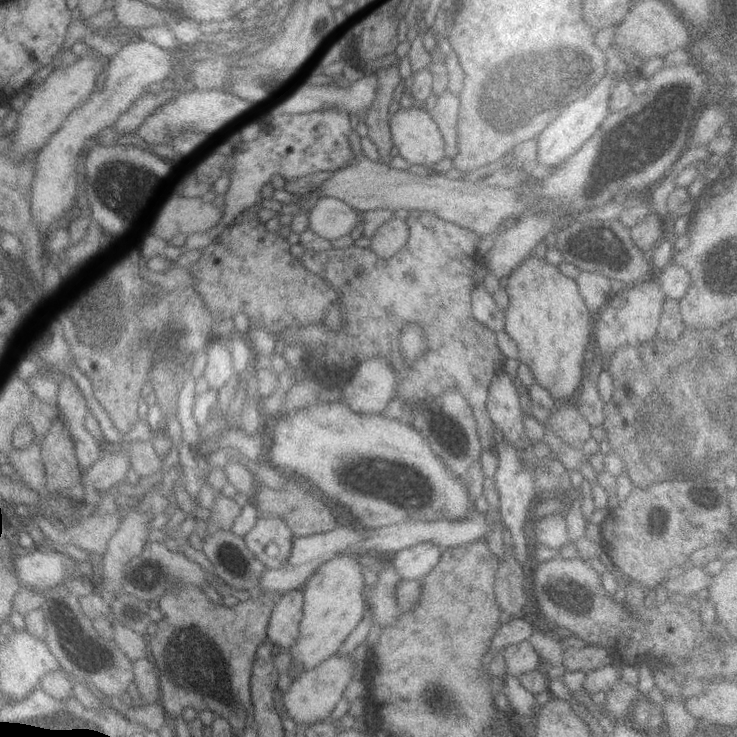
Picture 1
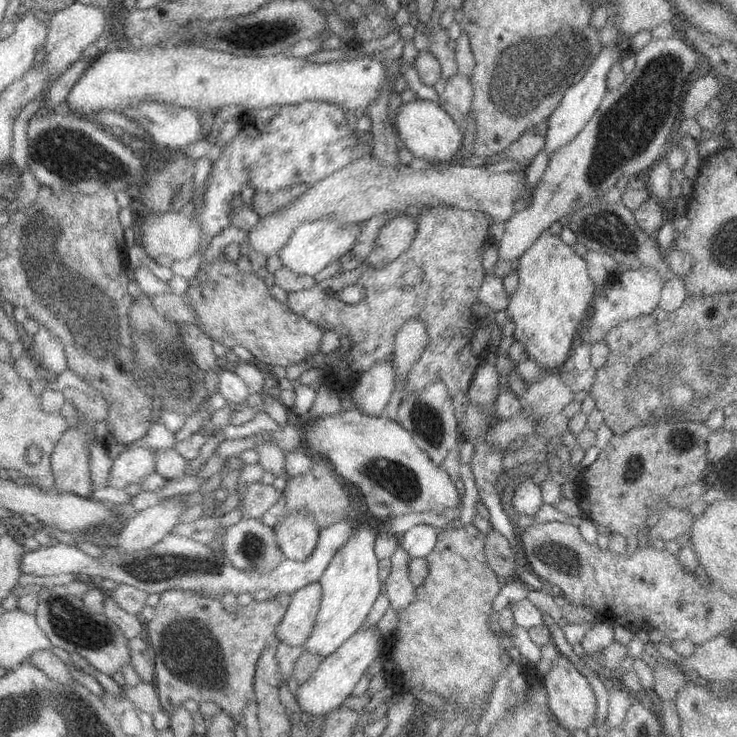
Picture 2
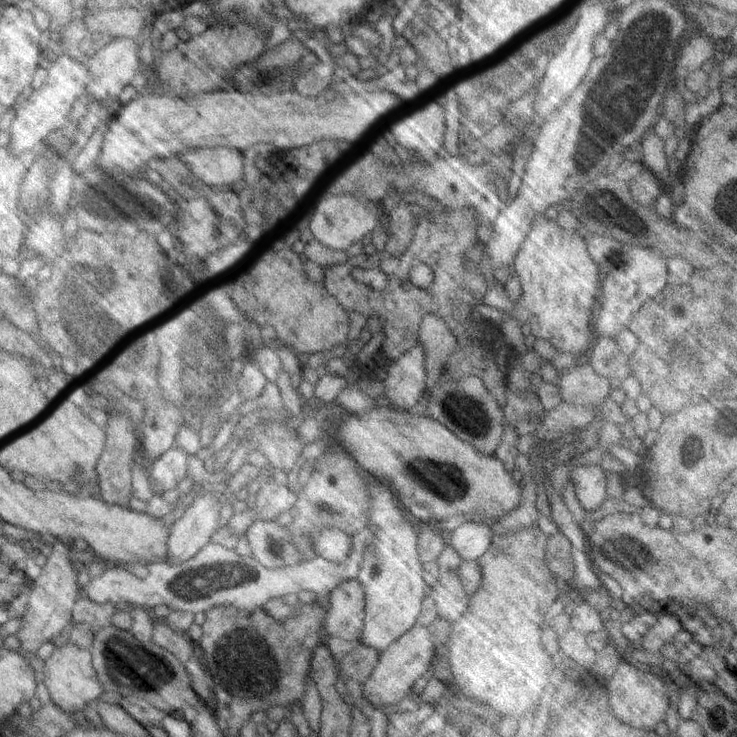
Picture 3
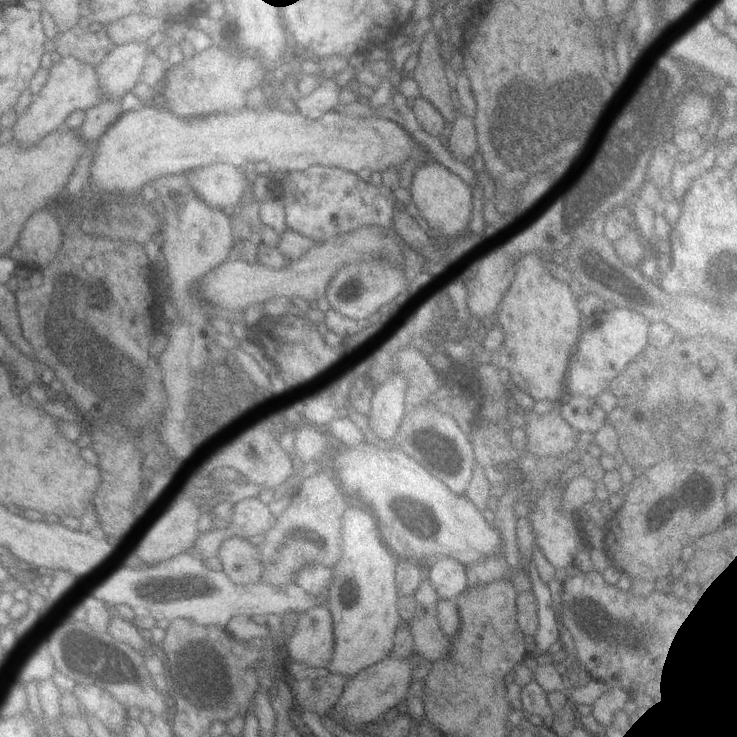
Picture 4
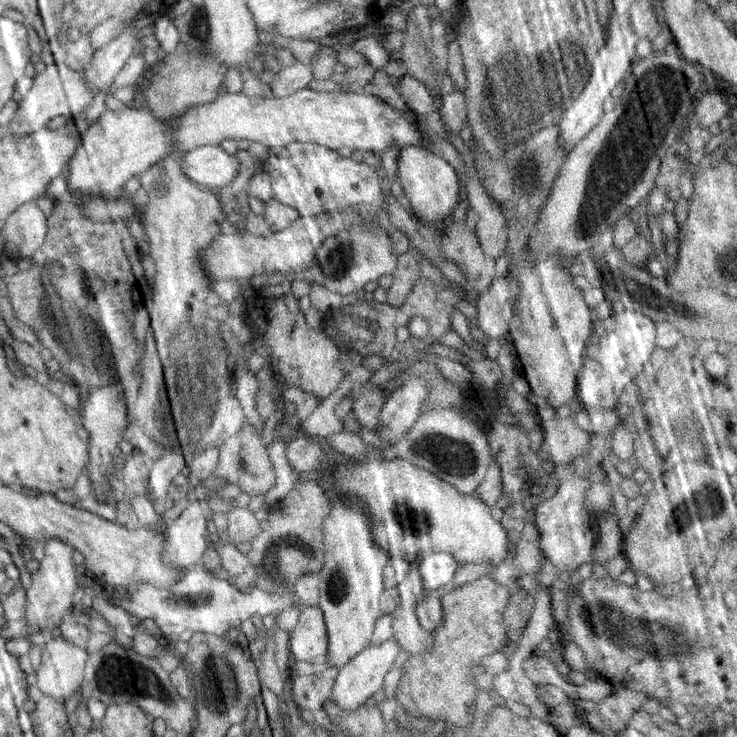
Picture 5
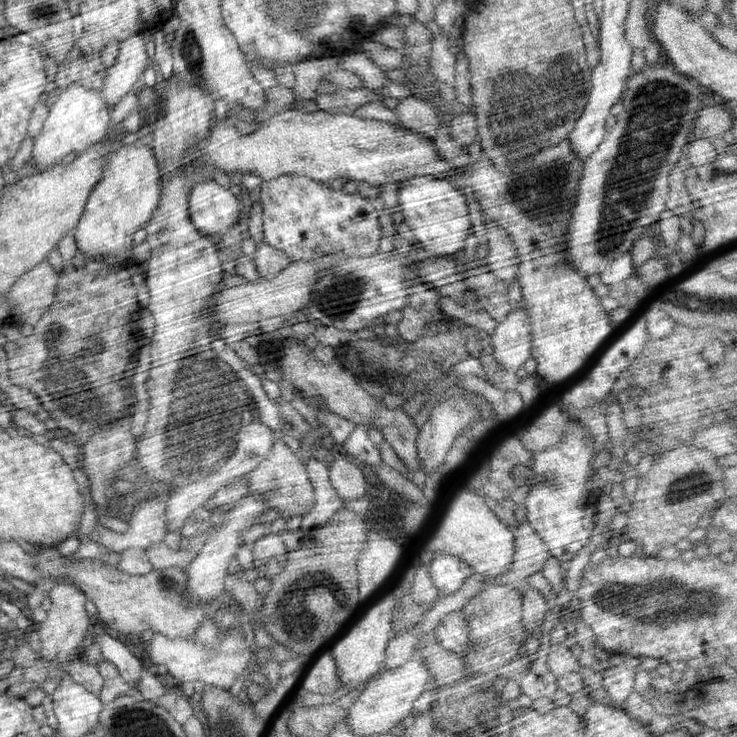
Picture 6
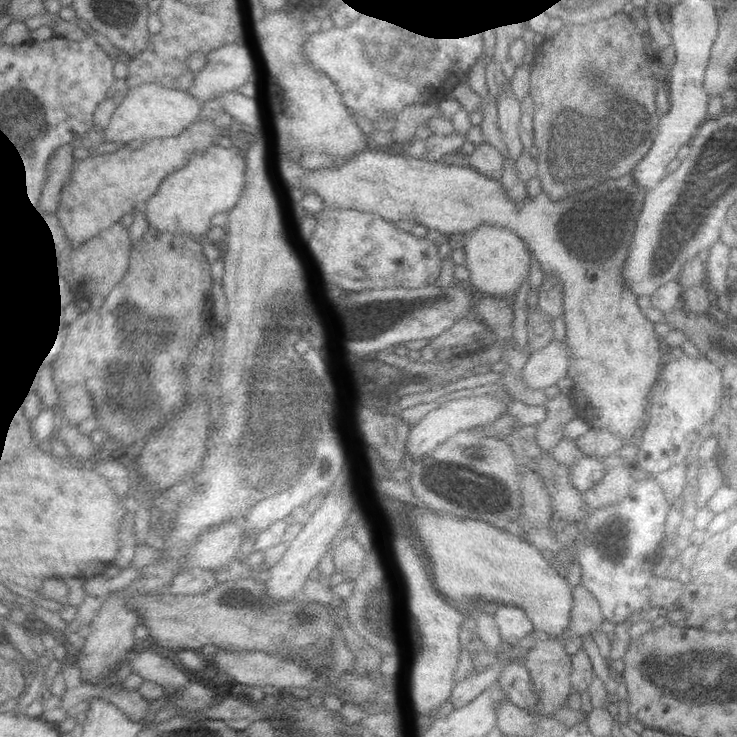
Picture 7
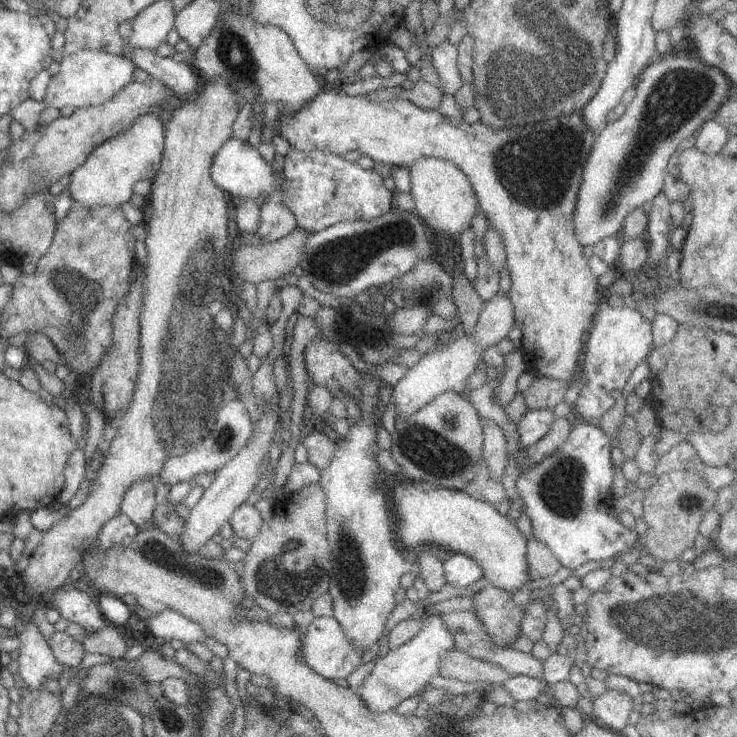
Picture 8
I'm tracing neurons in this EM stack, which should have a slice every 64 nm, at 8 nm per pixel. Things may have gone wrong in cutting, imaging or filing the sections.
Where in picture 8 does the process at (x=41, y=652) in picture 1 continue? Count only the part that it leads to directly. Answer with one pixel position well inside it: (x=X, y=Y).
(x=35, y=663)

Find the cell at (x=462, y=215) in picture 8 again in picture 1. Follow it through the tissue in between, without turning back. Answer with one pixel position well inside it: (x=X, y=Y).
(x=412, y=131)

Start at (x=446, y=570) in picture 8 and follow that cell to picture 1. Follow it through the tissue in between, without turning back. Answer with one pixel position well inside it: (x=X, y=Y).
(x=413, y=563)

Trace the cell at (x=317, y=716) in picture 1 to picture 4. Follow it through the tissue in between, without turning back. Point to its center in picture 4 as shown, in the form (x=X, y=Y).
(x=374, y=690)

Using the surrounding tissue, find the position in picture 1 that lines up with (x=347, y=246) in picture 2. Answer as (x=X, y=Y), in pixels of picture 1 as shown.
(x=358, y=225)

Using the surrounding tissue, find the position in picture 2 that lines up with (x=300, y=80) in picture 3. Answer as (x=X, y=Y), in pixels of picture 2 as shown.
(x=295, y=40)

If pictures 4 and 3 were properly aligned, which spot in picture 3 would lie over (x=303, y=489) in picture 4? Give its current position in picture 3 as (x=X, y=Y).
(x=317, y=464)

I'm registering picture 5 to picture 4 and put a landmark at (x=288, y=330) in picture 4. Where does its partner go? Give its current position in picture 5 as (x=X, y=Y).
(x=273, y=300)

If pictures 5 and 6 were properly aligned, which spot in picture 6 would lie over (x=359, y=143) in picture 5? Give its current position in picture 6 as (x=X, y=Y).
(x=352, y=173)

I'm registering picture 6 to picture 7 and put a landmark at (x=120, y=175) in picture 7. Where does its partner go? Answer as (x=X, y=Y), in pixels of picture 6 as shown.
(x=50, y=201)

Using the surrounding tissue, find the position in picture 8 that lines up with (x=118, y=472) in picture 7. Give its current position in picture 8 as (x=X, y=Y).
(x=76, y=406)

